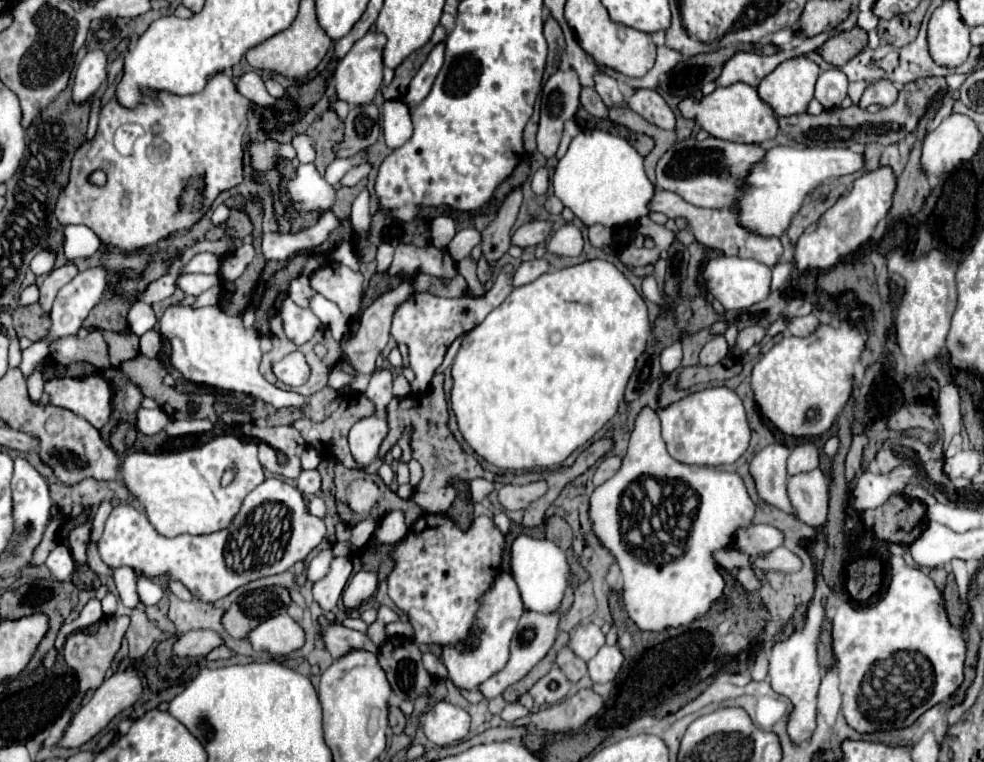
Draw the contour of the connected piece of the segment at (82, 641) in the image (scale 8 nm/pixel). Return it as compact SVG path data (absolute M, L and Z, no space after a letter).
M126 615L124 617L104 617L94 635L84 635L84 633L68 635L62 655L64 655L64 661L68 663L68 667L72 667L78 675L78 695L68 707L72 713L76 713L82 707L82 697L92 689L98 689L100 683L104 681L104 673L110 667L116 651L120 649L120 641L122 641L128 625L130 625L130 619Z

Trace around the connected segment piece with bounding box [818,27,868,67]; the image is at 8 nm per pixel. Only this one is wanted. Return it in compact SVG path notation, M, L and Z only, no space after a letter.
M854 27L850 31L844 31L832 39L828 39L822 49L818 51L828 63L842 67L846 65L852 57L856 57L868 43L868 35L864 29Z

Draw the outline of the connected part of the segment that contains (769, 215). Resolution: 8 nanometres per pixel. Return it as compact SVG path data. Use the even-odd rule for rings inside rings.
M792 142L776 145L764 153L760 163L754 163L742 181L736 181L736 203L732 205L742 227L764 237L782 237L794 215L800 211L806 195L830 177L848 175L862 169L862 153L846 147L806 147ZM788 177L788 181L784 181Z

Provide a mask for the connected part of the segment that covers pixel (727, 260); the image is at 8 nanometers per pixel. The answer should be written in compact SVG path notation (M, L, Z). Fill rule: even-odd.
M714 257L704 261L702 265L702 287L718 299L724 309L746 309L766 299L770 295L770 267L754 261L754 259L740 259L740 257Z

